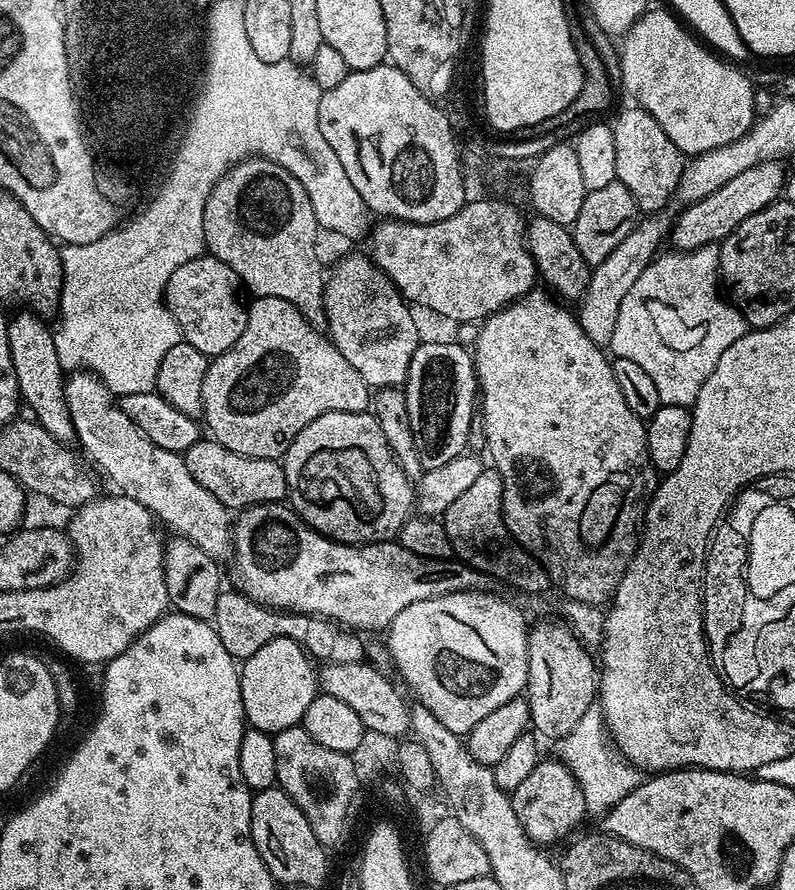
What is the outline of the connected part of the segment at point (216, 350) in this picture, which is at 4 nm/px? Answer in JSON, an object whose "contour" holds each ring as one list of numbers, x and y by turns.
{"contour":[[211,254,194,258,170,274,164,288,166,306,180,327,181,337,204,356,215,358,230,350,246,326,248,314,236,301,236,288,238,281,234,270]]}

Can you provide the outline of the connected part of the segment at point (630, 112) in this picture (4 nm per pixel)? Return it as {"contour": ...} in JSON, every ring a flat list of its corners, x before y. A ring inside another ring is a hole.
{"contour":[[631,106,617,120,611,121,614,134,614,159,618,162,616,179,624,184,636,200,641,213,651,214,667,202,677,191,681,174,686,167,685,153,658,126,645,108]]}

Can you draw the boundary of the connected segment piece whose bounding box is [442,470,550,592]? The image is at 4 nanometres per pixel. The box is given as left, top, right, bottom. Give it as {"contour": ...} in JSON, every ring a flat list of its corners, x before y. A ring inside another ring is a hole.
{"contour":[[481,470,476,481,455,502,450,502,442,523,453,553,464,563,488,573,489,577,505,580,520,592,544,592,550,585,544,565,532,553,521,548,508,533,502,506,503,489,504,480,500,475,494,470]]}

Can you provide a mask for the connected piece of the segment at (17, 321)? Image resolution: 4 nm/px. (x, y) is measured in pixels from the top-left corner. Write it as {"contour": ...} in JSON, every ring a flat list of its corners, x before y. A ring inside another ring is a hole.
{"contour":[[20,310,16,317,8,320,8,345,10,346,10,354,12,355,12,369,16,371,16,381,20,387,20,394,25,405,32,407,31,415,36,423,40,424,49,432,55,440,63,440,65,442,73,439,72,419,68,413,66,406,66,398,64,397,64,381,65,373,60,373,62,369,62,361,56,352,56,337,47,328,42,321,38,320,33,311]]}

